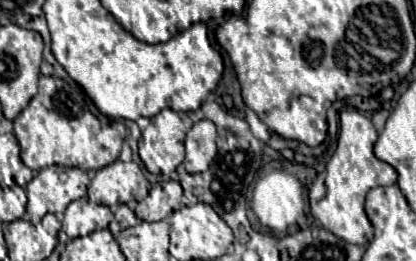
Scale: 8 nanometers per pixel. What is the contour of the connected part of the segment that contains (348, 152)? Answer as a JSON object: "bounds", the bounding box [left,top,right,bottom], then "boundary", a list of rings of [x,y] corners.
{"bounds":[309,109,397,245],"boundary":[[[345,109],[341,113],[337,149],[331,155],[325,173],[319,173],[313,187],[309,189],[311,215],[317,217],[327,231],[355,245],[365,245],[373,239],[373,225],[363,211],[363,201],[367,191],[371,187],[379,187],[379,185],[385,187],[397,181],[397,171],[389,163],[379,161],[373,155],[375,141],[377,141],[377,131],[371,119],[359,113],[357,109]]]}

